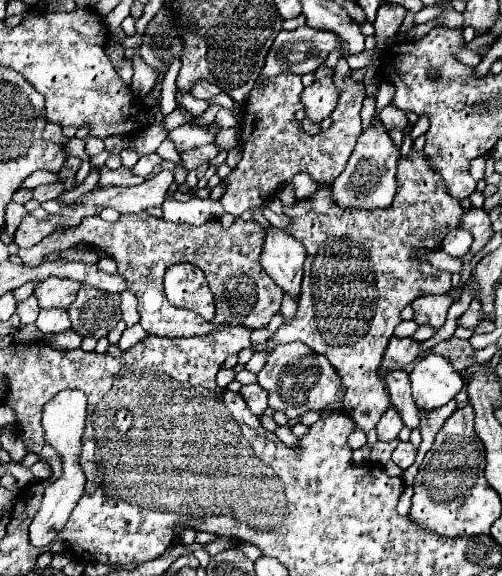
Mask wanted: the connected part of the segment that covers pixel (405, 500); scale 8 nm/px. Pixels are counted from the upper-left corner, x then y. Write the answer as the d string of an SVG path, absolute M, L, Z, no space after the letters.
M405 486L401 497L399 498L398 505L397 505L397 512L402 515L406 516L409 513L409 509L411 506L411 497L413 496L414 491L412 487Z

